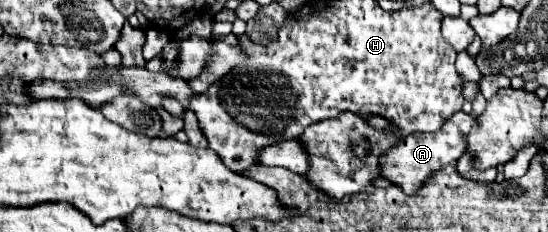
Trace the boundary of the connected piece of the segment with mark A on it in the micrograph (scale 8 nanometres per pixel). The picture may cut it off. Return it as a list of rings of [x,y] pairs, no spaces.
[[[458,111],[454,117],[446,119],[442,129],[434,133],[412,133],[404,137],[404,141],[382,155],[382,177],[390,179],[394,185],[400,185],[406,195],[418,195],[418,189],[422,189],[430,175],[434,175],[442,165],[456,163],[458,157],[462,157],[466,151],[466,137],[474,127],[478,127],[476,117]]]

